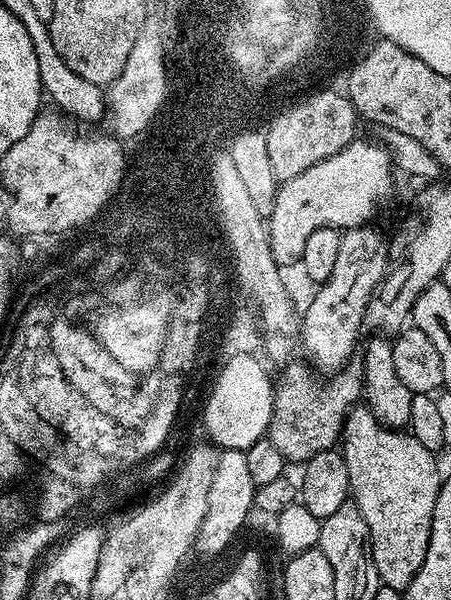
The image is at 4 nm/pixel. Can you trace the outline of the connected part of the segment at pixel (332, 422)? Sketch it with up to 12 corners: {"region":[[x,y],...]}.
{"region":[[308,362],[277,379],[267,438],[297,465],[334,450],[362,398],[361,364],[326,383]]}

